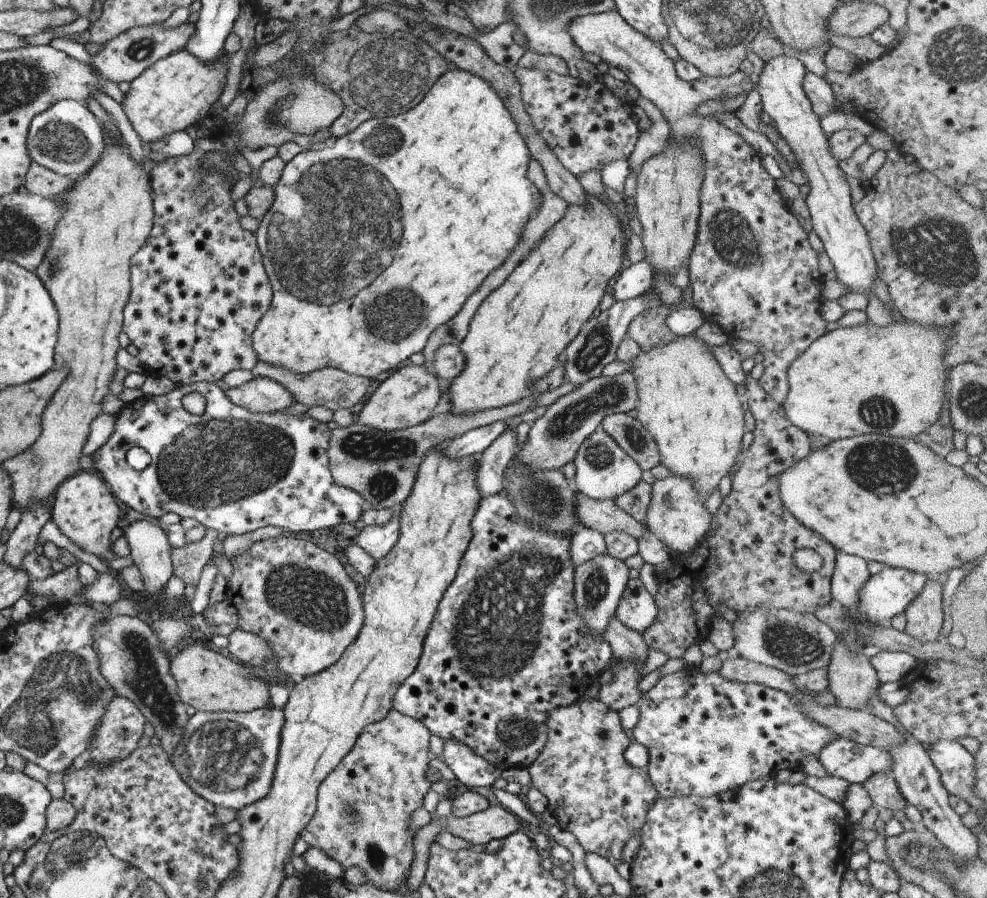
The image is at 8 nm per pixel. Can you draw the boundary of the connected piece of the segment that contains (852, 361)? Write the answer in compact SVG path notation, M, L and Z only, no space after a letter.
M902 320L899 322L890 322L886 326L877 326L866 322L857 326L851 327L839 327L833 331L829 331L823 336L819 336L817 340L811 342L807 347L807 350L797 356L789 368L787 368L787 396L783 400L781 405L787 420L797 426L799 430L802 430L806 435L816 435L824 440L836 441L837 438L849 438L849 436L859 436L859 434L885 434L885 436L897 436L897 438L909 438L909 436L917 437L919 432L925 432L931 424L935 424L939 420L939 412L942 407L945 406L945 402L942 401L945 393L945 382L947 382L947 372L950 367L945 366L945 348L947 348L947 340L949 340L949 334L945 328L941 326L931 326L931 328L925 328L921 324L915 324L913 320Z

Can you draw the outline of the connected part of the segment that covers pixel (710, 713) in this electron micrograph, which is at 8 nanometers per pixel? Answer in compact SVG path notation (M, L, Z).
M686 666L662 676L638 700L638 719L629 736L647 749L646 773L661 798L697 796L709 798L746 782L769 778L780 770L797 771L801 759L819 754L836 735L809 720L791 695L757 683L725 680L719 672L702 673L697 667Z

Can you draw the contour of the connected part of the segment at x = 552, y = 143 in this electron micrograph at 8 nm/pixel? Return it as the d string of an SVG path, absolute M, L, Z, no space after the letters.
M515 68L513 76L519 82L521 102L523 102L523 108L527 112L533 128L543 138L543 142L549 146L549 150L555 154L559 164L565 170L569 170L575 178L579 178L579 174L585 174L589 170L600 171L611 160L625 160L635 148L640 131L631 117L632 106L621 102L605 87L602 81L585 84L569 75L561 76L561 74L551 71L526 68Z

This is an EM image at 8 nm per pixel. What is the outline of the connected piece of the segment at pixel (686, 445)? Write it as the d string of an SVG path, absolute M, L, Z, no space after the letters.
M694 334L675 335L671 342L663 342L639 352L635 358L631 358L630 363L631 368L627 372L636 378L636 419L655 440L659 464L665 466L670 475L689 478L695 492L706 498L715 490L717 482L731 470L741 448L744 433L743 409L734 384L711 356L711 348Z

